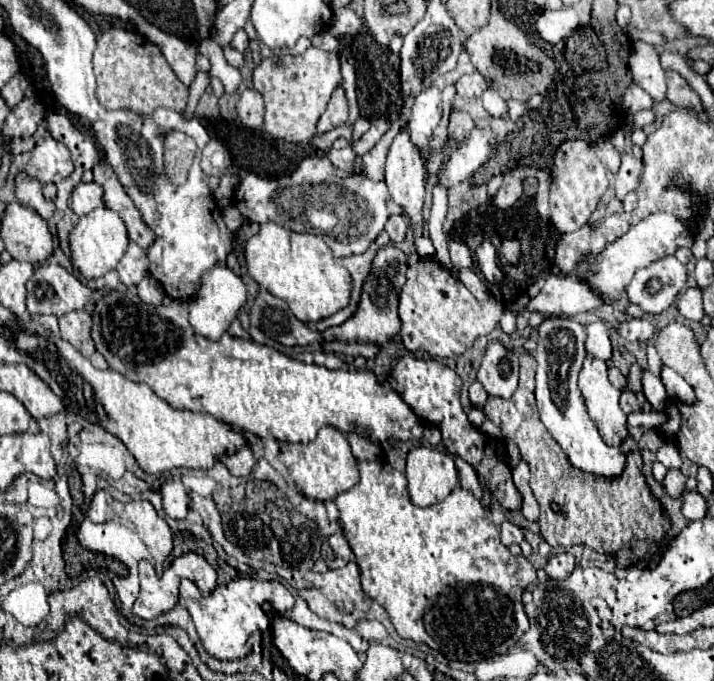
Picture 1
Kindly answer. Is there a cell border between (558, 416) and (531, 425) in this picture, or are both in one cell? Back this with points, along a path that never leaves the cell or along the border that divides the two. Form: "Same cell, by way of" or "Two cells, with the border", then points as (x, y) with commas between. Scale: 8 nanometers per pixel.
Two cells, with the border (537, 366), (535, 399), (540, 420), (542, 420), (548, 432), (550, 432), (552, 438), (566, 452), (570, 464), (577, 468)

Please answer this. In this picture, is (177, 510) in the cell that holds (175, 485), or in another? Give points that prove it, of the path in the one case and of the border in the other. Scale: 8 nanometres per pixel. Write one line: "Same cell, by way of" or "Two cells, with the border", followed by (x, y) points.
Same cell, by way of (179, 506)

